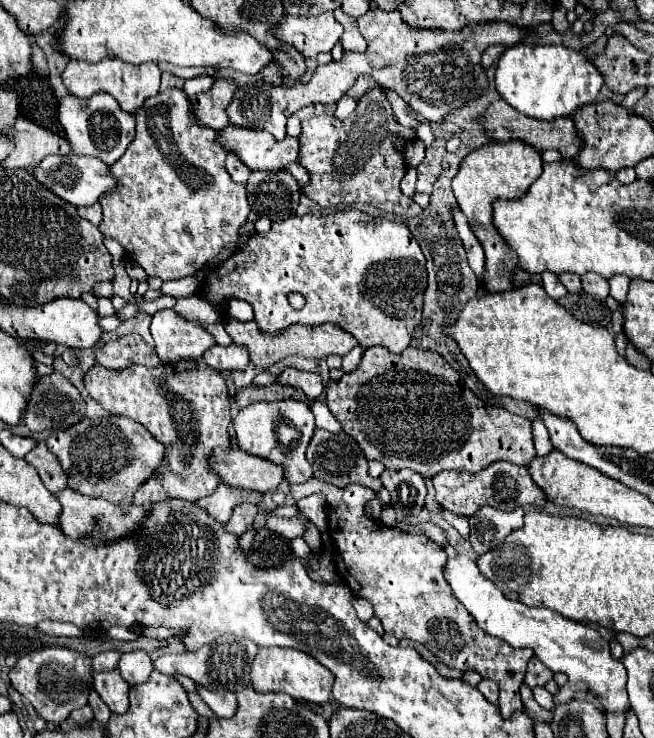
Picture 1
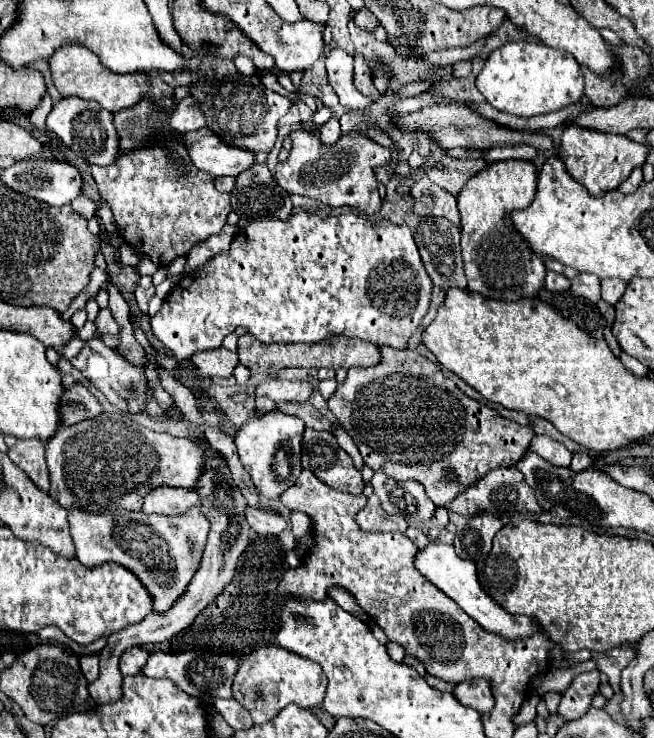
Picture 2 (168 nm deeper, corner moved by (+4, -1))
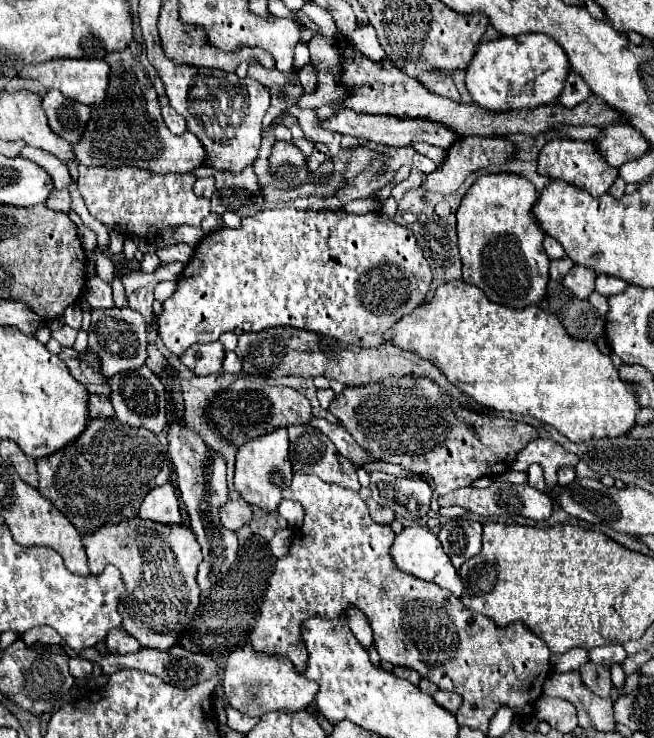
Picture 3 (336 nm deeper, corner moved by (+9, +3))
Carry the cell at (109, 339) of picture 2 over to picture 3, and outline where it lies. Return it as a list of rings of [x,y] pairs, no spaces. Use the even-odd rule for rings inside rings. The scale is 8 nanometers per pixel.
[[[106,308],[106,310],[92,310],[92,324],[88,328],[88,348],[96,352],[100,360],[100,374],[104,378],[116,376],[126,370],[136,370],[144,366],[148,360],[148,340],[146,340],[146,320],[142,314],[134,312],[132,308]]]

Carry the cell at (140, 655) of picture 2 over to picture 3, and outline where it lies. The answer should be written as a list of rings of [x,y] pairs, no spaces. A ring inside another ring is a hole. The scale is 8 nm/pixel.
[[[114,628],[106,636],[106,648],[110,654],[128,654],[128,652],[140,650],[140,644],[136,638],[128,636],[122,628]]]

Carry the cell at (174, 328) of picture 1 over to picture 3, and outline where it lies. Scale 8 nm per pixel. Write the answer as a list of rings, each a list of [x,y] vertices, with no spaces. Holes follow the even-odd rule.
[[[284,208],[284,210],[262,210],[256,212],[254,216],[248,216],[242,220],[242,228],[232,230],[232,228],[220,228],[210,232],[208,236],[202,238],[202,242],[196,246],[194,256],[186,264],[186,268],[180,274],[178,290],[164,302],[164,312],[158,316],[158,332],[164,340],[164,346],[174,352],[176,356],[182,354],[188,346],[200,344],[200,342],[216,342],[220,334],[230,332],[234,328],[242,328],[244,332],[260,332],[264,328],[272,326],[294,326],[294,328],[304,328],[310,332],[326,334],[334,340],[346,342],[350,346],[380,346],[384,344],[384,332],[392,328],[404,314],[410,314],[416,306],[420,306],[426,298],[426,292],[432,282],[432,272],[430,266],[422,254],[422,250],[416,244],[416,238],[410,228],[390,220],[386,214],[332,214],[332,212],[300,212],[294,208]]]

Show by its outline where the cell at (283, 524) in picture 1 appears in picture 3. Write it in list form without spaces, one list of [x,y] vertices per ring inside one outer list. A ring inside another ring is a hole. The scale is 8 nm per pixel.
[[[242,498],[230,500],[220,508],[220,522],[228,530],[238,530],[250,520],[252,520],[252,506],[248,506],[248,502],[244,502]]]

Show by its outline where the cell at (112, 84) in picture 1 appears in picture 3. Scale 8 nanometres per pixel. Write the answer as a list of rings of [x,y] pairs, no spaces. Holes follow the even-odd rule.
[[[70,58],[42,62],[36,66],[24,66],[20,70],[22,78],[32,78],[32,80],[40,82],[44,88],[56,88],[64,96],[68,96],[80,104],[86,104],[86,106],[100,104],[104,100],[106,86],[108,86],[108,74],[110,74],[110,66],[104,60],[70,60]]]

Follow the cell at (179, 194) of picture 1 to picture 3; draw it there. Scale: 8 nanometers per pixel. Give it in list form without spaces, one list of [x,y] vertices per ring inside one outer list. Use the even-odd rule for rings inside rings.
[[[78,166],[78,190],[80,196],[84,198],[86,208],[94,218],[98,218],[106,228],[112,232],[120,232],[122,236],[158,236],[166,228],[178,228],[182,224],[188,226],[200,226],[200,222],[210,214],[210,200],[208,198],[198,198],[192,190],[196,176],[194,174],[154,174],[148,170],[138,170],[138,168],[114,168],[114,170],[104,170],[104,168],[88,168],[88,166]]]

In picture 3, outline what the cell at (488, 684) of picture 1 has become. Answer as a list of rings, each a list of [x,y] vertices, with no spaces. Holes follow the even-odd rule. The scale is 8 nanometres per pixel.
[[[438,690],[434,696],[432,696],[434,700],[436,700],[436,704],[440,704],[442,708],[446,708],[448,712],[456,712],[456,708],[460,706],[460,696],[458,694],[452,694],[452,692],[444,692],[444,690]]]

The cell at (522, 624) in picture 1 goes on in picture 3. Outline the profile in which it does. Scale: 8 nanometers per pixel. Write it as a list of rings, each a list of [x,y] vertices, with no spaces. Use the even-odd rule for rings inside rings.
[[[408,526],[404,528],[400,534],[396,534],[394,542],[392,542],[392,548],[390,548],[390,556],[394,560],[394,564],[406,572],[406,574],[412,574],[412,576],[418,576],[422,580],[428,580],[428,582],[434,582],[438,584],[440,588],[446,588],[450,590],[454,596],[462,596],[462,580],[460,576],[456,574],[456,568],[452,566],[450,558],[446,556],[446,552],[442,550],[440,546],[440,540],[436,538],[436,534],[432,534],[428,528],[424,526]]]

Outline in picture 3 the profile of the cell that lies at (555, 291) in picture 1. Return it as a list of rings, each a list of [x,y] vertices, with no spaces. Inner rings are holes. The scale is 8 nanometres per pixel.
[[[564,256],[560,260],[552,260],[550,262],[550,278],[556,280],[556,282],[562,282],[562,278],[568,274],[568,270],[572,266],[574,266],[574,262],[568,256]]]

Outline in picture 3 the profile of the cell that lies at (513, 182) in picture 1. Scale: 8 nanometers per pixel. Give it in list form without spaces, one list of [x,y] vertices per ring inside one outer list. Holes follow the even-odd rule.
[[[488,174],[472,184],[456,210],[464,282],[478,286],[492,302],[508,308],[526,308],[546,296],[550,258],[542,248],[544,230],[530,212],[536,200],[530,180],[516,174]]]

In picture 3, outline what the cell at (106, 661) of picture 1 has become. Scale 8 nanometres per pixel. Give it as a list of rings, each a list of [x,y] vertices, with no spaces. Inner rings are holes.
[[[70,658],[70,672],[74,678],[88,678],[92,674],[92,662],[82,658]]]

